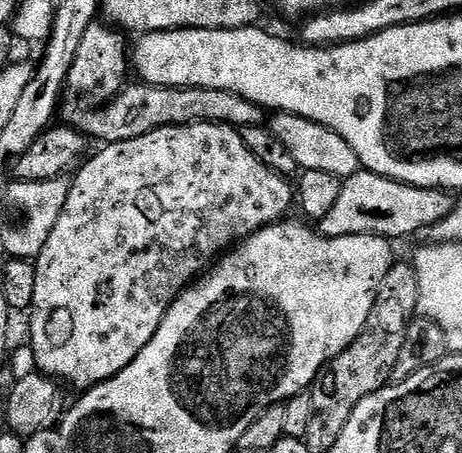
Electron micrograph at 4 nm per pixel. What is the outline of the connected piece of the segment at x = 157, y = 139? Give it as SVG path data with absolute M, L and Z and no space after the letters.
M197 122L187 126L169 126L156 132L148 132L148 136L136 136L136 140L112 142L101 147L95 158L87 157L80 169L73 175L68 200L64 200L64 212L60 212L60 220L56 220L56 228L52 228L52 236L48 236L48 244L40 251L36 259L36 296L29 311L30 338L28 344L34 349L38 370L63 383L71 382L85 392L91 386L114 378L156 336L164 316L170 305L181 296L199 276L205 275L229 251L245 238L250 238L265 226L283 221L286 214L296 202L296 190L291 179L282 174L272 172L252 152L248 152L248 144L244 144L241 133L233 126L221 126L219 122Z

